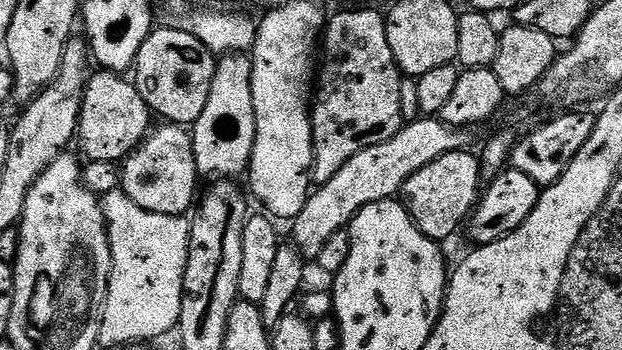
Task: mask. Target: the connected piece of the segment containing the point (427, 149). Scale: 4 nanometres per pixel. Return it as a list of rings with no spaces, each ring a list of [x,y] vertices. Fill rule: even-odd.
[[[434,116],[419,117],[417,122],[407,122],[392,140],[384,140],[384,144],[372,144],[372,148],[364,148],[364,152],[356,152],[352,160],[328,180],[328,184],[318,186],[304,204],[304,212],[293,219],[294,238],[299,251],[307,259],[317,259],[318,254],[336,236],[336,232],[347,229],[350,221],[364,208],[373,202],[385,198],[394,198],[401,191],[410,176],[420,172],[432,160],[440,160],[440,156],[450,154],[454,150],[465,150],[471,144],[465,129],[450,126],[447,122]]]

